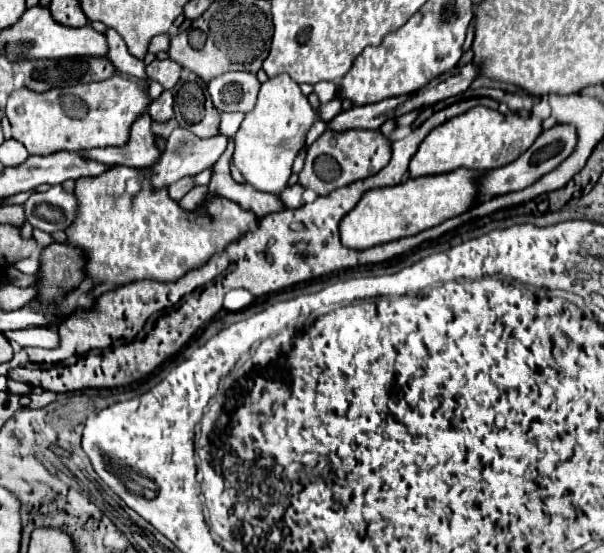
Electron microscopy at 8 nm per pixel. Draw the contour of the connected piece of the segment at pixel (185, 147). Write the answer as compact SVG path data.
M175 128L171 132L171 136L167 138L167 148L165 148L165 154L161 158L159 164L155 164L147 176L151 180L151 190L157 192L161 188L167 188L171 186L173 182L177 182L179 178L185 178L185 176L195 176L199 172L203 172L205 168L211 168L219 156L223 154L223 150L227 148L227 136L215 136L215 138L195 138L195 134L191 134L191 130L185 130L185 128Z

